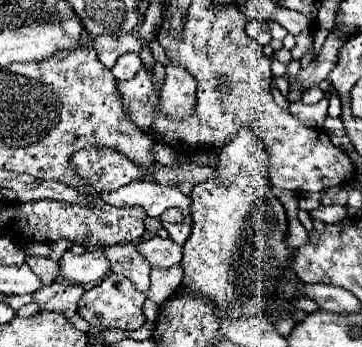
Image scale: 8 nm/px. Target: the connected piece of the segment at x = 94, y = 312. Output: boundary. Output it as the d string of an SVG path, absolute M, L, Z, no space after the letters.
M115 272L107 274L97 286L87 290L77 306L77 312L81 318L85 318L89 324L99 328L121 328L121 330L139 330L145 324L143 316L143 302L145 296L125 278Z

